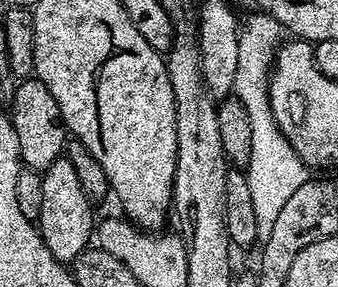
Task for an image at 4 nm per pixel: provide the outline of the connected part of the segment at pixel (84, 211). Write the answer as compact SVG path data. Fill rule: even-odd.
M67 157L58 158L50 168L42 171L43 183L41 184L41 212L37 219L39 235L45 240L45 248L53 252L53 256L64 264L74 263L75 259L88 249L93 242L93 231L97 226L97 214L94 214L93 203L85 196L81 184L77 181L77 168Z

